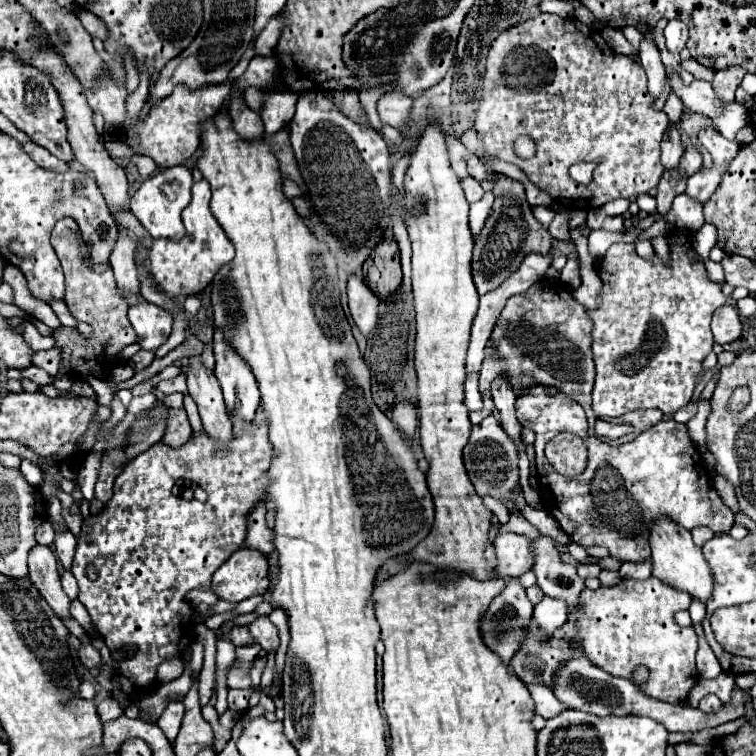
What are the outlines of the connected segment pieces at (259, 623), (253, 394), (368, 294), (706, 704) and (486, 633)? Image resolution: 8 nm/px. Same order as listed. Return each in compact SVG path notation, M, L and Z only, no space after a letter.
M258 617L250 625L246 625L250 631L250 637L266 651L278 649L278 629L270 623L268 617Z
M220 331L214 333L214 357L214 375L222 387L228 413L242 421L252 421L260 403L256 379L242 357L224 343Z
M356 275L348 279L348 307L360 333L368 337L378 321L378 297Z
M706 695L700 699L698 709L704 713L718 713L718 709L722 709L722 701L716 695Z
M514 579L506 585L506 589L490 603L488 611L480 619L480 633L482 641L486 643L488 649L498 653L498 657L504 661L504 665L510 665L510 659L514 653L522 647L526 639L526 625L532 621L532 603L526 597L526 591L520 583Z

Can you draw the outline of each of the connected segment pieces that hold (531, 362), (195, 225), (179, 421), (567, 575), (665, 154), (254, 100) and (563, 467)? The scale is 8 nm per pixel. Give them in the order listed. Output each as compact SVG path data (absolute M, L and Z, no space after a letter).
M538 281L526 293L512 295L502 309L494 329L492 329L492 349L494 353L484 359L480 369L480 393L492 395L492 381L504 377L512 389L520 395L530 385L548 385L576 399L590 421L590 431L594 431L596 415L592 411L592 387L596 377L596 365L592 359L592 321L586 307L578 303L572 293L562 285L552 281Z
M206 179L196 181L192 185L192 201L184 209L184 227L186 233L182 239L156 239L148 251L150 261L150 273L156 281L156 285L168 295L168 297L186 297L200 293L214 277L214 273L232 261L234 257L234 245L226 237L220 223L212 217L212 211L208 207L210 203L210 183Z
M168 409L166 421L168 421L168 425L166 425L162 443L170 445L170 447L182 447L192 435L192 427L188 423L186 411L184 409Z
M540 535L538 539L530 539L530 549L532 549L532 571L536 573L536 585L542 589L542 593L546 597L558 597L562 601L566 601L568 605L568 613L574 613L580 609L580 593L586 589L584 579L576 573L576 565L568 565L560 561L560 551L556 549L554 539Z
M670 129L666 137L662 139L662 165L664 169L672 169L678 165L682 157L682 147L680 147L680 135L676 129Z
M250 87L250 89L246 89L246 93L244 93L244 101L248 103L248 107L250 107L252 111L260 111L260 107L262 107L262 97L264 97L264 91L258 91L256 87Z
M560 433L548 441L546 459L560 475L576 477L586 469L588 449L580 437L572 433Z

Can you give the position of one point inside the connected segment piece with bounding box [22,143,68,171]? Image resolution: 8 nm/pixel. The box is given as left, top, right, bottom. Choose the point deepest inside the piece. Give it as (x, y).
(44, 158)

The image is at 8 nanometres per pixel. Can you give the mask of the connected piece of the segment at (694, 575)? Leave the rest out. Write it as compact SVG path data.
M662 517L650 529L650 547L652 547L652 575L656 579L660 579L666 585L672 585L678 591L688 593L690 597L702 603L710 601L710 593L714 589L714 581L712 581L714 575L710 573L710 567L708 567L708 561L704 559L702 549L694 545L688 529Z

